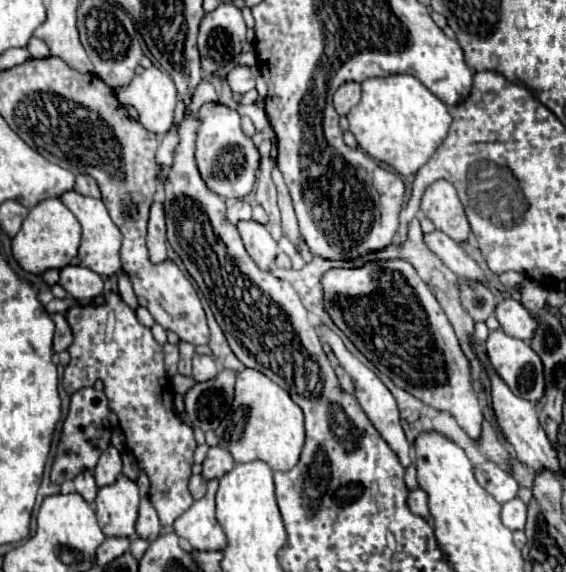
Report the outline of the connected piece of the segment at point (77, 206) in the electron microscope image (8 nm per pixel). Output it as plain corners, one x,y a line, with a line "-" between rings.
70,190
70,192
64,192
60,196
62,204
78,218
80,226
82,226
82,244
80,244
80,252
78,252
78,258
80,262
94,270
96,274
100,276
112,276
116,272
122,270
122,264
120,264
120,246
122,246
122,234
120,230
116,228
116,224
110,220
104,204
98,200
98,198
90,198
90,196
82,196
78,194
76,190

